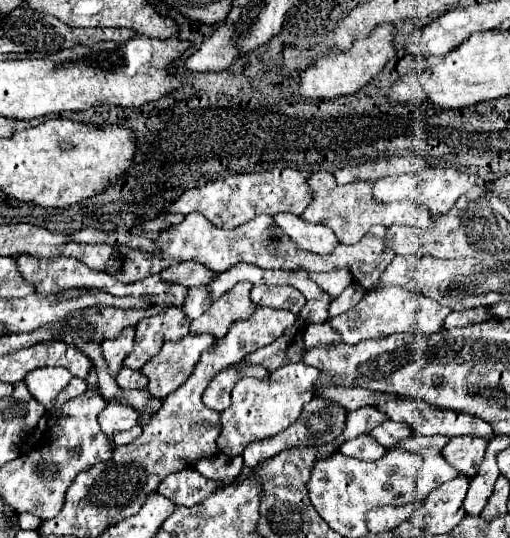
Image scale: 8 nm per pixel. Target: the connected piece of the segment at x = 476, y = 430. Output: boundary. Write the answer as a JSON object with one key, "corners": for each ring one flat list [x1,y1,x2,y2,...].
{"corners":[[415,398,385,402,385,404,379,404,379,410,385,412,395,422,407,422,411,428,417,430,417,434,425,434,425,436,435,436,435,434,483,436,483,438,493,436,491,424,487,424,477,416,461,414,455,410,443,410,443,408,439,410]]}

